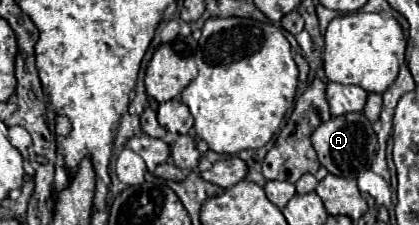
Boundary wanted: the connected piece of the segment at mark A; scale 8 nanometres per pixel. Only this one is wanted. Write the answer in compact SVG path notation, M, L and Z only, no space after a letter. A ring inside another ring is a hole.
M351 112L323 122L313 132L311 144L319 156L321 166L325 166L327 172L335 176L345 176L345 178L357 178L363 170L371 166L371 158L377 150L377 136L363 112Z

